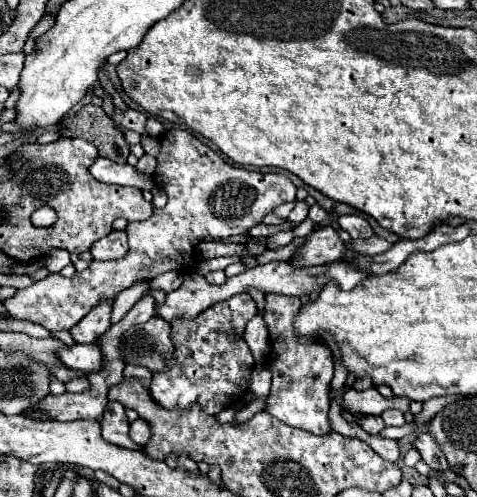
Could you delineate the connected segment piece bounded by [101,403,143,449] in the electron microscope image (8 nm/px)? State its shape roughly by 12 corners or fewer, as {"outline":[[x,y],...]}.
{"outline":[[121,403],[105,407],[103,439],[119,447],[143,449],[129,437]]}

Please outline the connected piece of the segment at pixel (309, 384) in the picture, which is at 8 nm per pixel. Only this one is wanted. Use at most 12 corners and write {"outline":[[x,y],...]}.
{"outline":[[265,295],[279,421],[325,435],[333,355],[293,335],[299,297]]}

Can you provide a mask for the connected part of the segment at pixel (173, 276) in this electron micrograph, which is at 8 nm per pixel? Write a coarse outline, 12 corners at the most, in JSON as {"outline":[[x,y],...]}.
{"outline":[[169,271],[149,282],[147,295],[155,290],[167,294],[178,289],[183,279],[181,273]]}

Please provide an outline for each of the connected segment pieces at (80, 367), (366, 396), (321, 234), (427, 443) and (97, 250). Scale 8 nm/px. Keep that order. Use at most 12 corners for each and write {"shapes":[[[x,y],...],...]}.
{"shapes":[[[95,343],[65,347],[61,361],[77,371],[101,369],[101,351]],[[375,387],[343,395],[353,415],[381,415],[387,409],[409,411],[405,397],[385,399]],[[333,227],[307,237],[295,251],[295,267],[341,259],[345,245]],[[431,433],[419,435],[413,445],[421,459],[439,471],[461,469],[449,467],[443,451]],[[111,231],[91,247],[97,261],[127,253],[125,231]]]}

